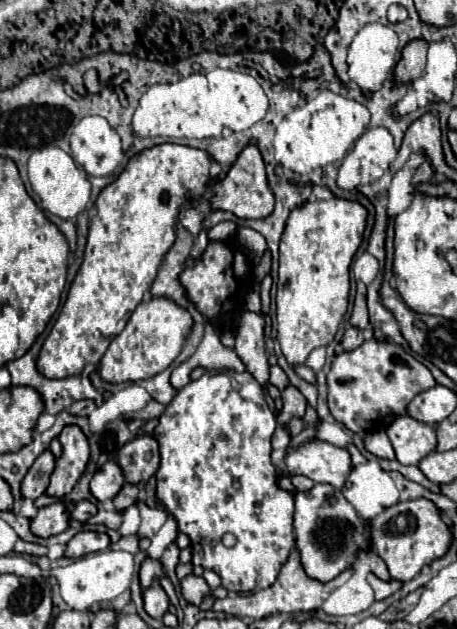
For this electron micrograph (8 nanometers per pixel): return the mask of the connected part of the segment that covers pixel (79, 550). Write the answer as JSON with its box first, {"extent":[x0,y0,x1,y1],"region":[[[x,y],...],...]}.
{"extent":[65,531,111,557],"region":[[[81,531],[77,533],[69,543],[67,543],[67,551],[65,551],[65,557],[83,557],[83,555],[89,555],[89,553],[95,553],[95,551],[103,551],[107,549],[111,543],[109,535],[107,533],[97,533],[97,531]]]}

